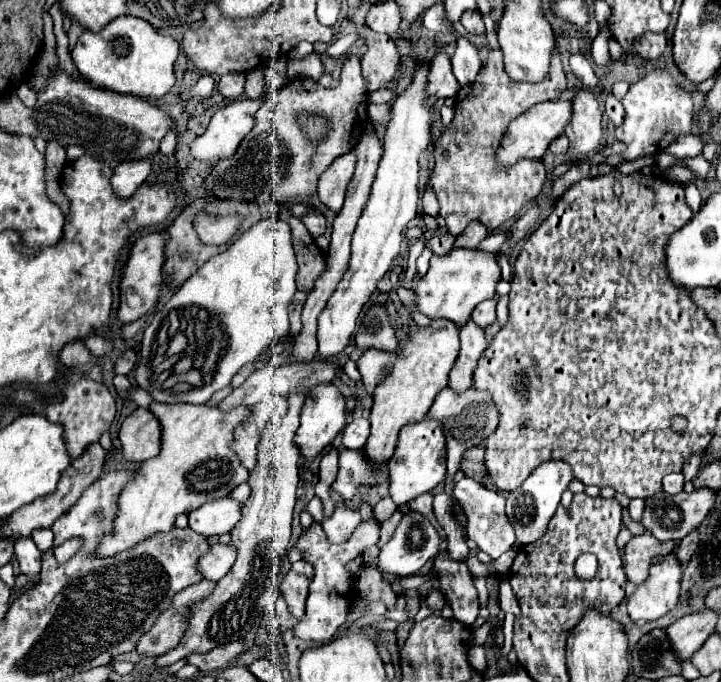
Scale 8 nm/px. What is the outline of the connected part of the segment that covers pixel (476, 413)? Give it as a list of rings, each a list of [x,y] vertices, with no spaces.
[[[444,388],[436,396],[436,400],[434,400],[428,416],[434,418],[434,420],[440,420],[444,424],[446,448],[448,448],[448,480],[444,482],[444,492],[452,496],[452,490],[454,490],[454,474],[460,468],[460,462],[462,462],[464,452],[468,448],[472,448],[472,446],[484,444],[486,436],[490,432],[494,432],[494,428],[498,428],[498,408],[490,400],[490,394],[486,390],[478,392],[476,388],[468,388],[466,392],[458,394],[452,388]]]

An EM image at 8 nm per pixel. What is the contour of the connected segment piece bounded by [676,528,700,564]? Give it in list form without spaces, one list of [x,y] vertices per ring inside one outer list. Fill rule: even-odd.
[[[694,528],[694,532],[690,532],[690,536],[682,538],[682,542],[678,544],[678,550],[676,550],[676,556],[682,564],[686,564],[690,560],[690,556],[696,552],[700,544],[700,536],[698,536],[698,528]]]

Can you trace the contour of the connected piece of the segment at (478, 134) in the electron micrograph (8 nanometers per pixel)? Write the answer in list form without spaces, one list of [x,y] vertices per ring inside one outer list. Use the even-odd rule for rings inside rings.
[[[492,50],[488,60],[482,64],[476,81],[458,92],[458,104],[454,106],[456,116],[436,142],[436,166],[432,168],[430,176],[432,190],[438,196],[440,216],[446,220],[446,230],[450,234],[458,236],[472,220],[482,220],[490,230],[500,228],[540,194],[546,180],[542,160],[518,160],[518,164],[502,168],[498,164],[496,152],[502,144],[508,124],[514,118],[538,102],[556,100],[564,90],[566,74],[562,72],[562,64],[552,64],[546,80],[538,84],[514,82],[504,72],[502,52]],[[440,150],[448,150],[448,156],[444,158]]]

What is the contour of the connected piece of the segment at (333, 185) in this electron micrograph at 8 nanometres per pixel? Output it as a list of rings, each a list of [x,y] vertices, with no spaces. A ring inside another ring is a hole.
[[[350,152],[346,156],[340,156],[330,164],[330,168],[324,172],[324,176],[318,182],[318,196],[320,200],[334,212],[340,212],[344,204],[346,186],[354,174],[354,162],[356,156]]]

